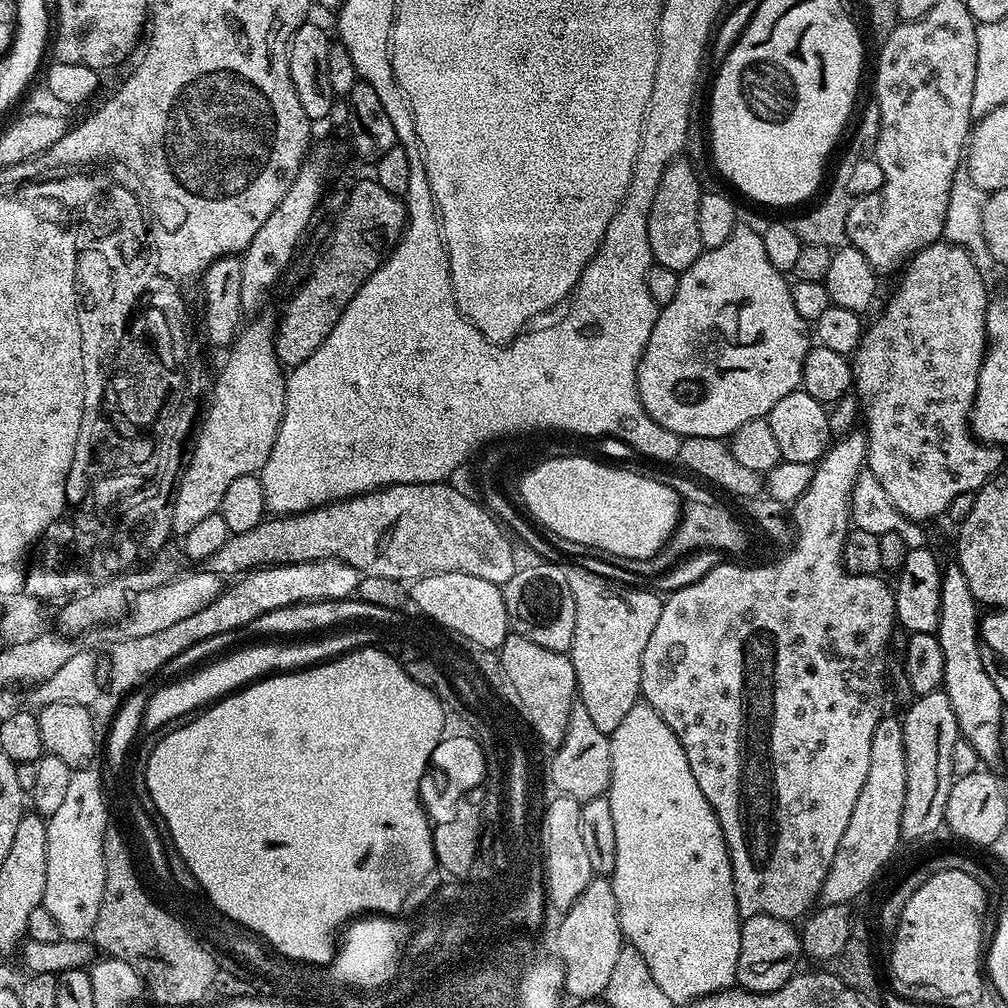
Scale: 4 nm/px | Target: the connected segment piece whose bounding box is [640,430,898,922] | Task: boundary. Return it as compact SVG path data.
M860 430L843 433L815 465L810 486L791 505L790 520L794 525L796 545L773 564L756 564L753 568L743 568L740 564L720 564L710 569L701 580L678 589L669 600L665 599L661 603L658 626L654 626L654 634L650 634L650 642L646 642L646 650L642 654L640 694L643 703L650 705L660 715L662 722L674 730L678 742L682 742L682 750L686 750L686 762L690 762L690 770L694 773L694 782L698 782L698 790L706 794L722 826L732 863L734 898L744 918L770 914L774 918L796 922L796 919L799 921L813 911L814 905L821 899L820 891L830 870L830 862L834 862L834 850L838 850L838 842L842 834L846 834L846 826L850 826L850 814L854 814L858 794L862 794L862 786L870 770L870 742L874 738L874 726L885 711L884 647L892 636L892 627L895 629L898 621L896 593L889 581L887 584L880 580L879 575L856 575L844 567L844 544L850 533L852 487L856 485L867 458L867 435Z

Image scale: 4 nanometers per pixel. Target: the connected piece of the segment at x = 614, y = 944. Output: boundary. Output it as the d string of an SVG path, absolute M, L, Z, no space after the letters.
M594 878L561 916L556 928L556 952L564 968L564 992L576 1002L603 997L618 954L626 946L611 879Z

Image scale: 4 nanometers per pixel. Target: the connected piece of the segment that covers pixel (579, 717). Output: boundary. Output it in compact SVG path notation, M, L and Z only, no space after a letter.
M579 702L572 705L570 722L566 726L566 738L559 748L551 753L552 765L548 776L557 793L581 802L605 795L612 785L612 742L609 733L598 730L586 706Z

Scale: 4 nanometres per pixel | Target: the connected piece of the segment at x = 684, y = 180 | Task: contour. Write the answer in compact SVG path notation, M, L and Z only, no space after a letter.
M677 158L666 166L658 182L658 192L654 194L654 206L650 206L648 219L652 259L666 270L682 273L694 266L696 259L706 251L698 230L698 202L701 195L700 180L684 158Z

